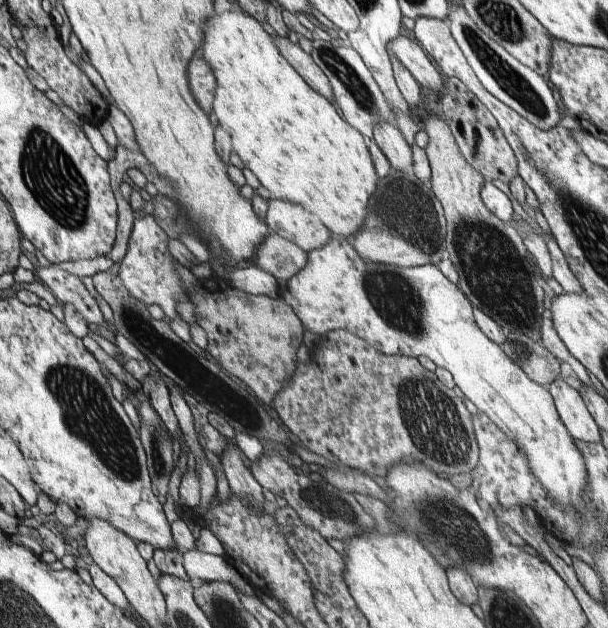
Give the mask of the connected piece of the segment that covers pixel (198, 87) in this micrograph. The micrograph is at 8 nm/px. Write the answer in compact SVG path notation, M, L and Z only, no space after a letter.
M203 57L191 61L189 71L189 83L191 91L195 93L195 101L207 113L213 111L214 95L217 91L217 78L214 76L214 70Z

